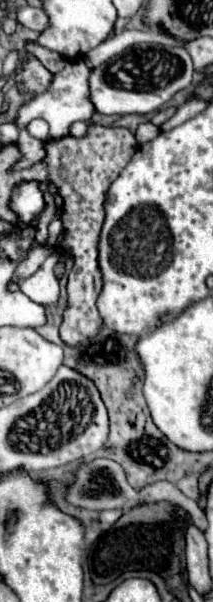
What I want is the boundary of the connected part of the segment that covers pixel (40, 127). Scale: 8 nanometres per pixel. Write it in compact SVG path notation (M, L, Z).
M33 119L25 129L29 131L29 135L37 135L37 137L43 137L49 133L49 125L43 119Z

